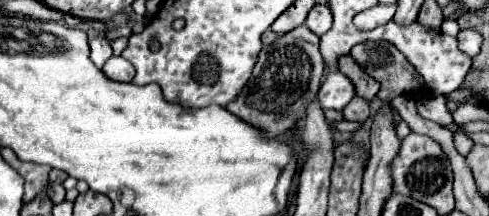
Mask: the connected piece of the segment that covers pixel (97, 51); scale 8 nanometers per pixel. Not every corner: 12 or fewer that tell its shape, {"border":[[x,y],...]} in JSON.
{"border":[[99,35],[91,41],[91,61],[101,69],[111,55],[111,45]]}

